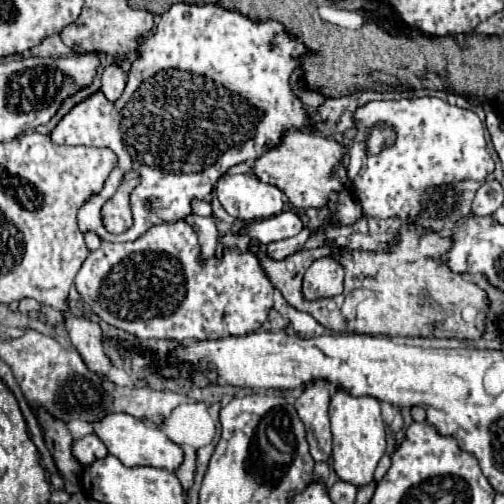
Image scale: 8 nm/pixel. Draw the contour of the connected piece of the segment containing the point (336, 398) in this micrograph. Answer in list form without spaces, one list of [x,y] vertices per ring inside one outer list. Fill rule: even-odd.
[[[339,389],[331,397],[329,417],[333,431],[333,469],[337,479],[345,479],[345,483],[353,483],[355,487],[369,485],[373,481],[375,467],[387,449],[387,435],[379,401],[373,397],[351,397]]]

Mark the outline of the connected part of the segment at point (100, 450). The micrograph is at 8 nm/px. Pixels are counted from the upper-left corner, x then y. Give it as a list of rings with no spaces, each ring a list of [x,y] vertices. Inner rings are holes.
[[[87,435],[73,443],[73,455],[81,465],[89,465],[95,459],[105,459],[105,455],[109,455],[109,451],[107,451],[105,443],[101,443],[101,439],[97,439],[97,435]]]

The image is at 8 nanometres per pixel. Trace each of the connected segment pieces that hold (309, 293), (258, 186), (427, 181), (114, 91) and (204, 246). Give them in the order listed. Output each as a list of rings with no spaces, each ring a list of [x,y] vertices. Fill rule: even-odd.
[[[321,257],[313,261],[303,277],[303,295],[307,299],[335,297],[343,293],[343,267],[331,259]]]
[[[223,175],[215,191],[223,209],[241,221],[273,217],[281,213],[285,205],[283,193],[259,181],[255,175]]]
[[[415,97],[415,99],[399,99],[399,101],[395,101],[395,99],[389,99],[389,101],[367,101],[365,105],[361,105],[361,107],[355,109],[353,121],[355,121],[355,127],[357,127],[357,123],[361,123],[361,135],[355,135],[353,145],[351,145],[351,149],[349,149],[347,175],[349,175],[349,181],[351,181],[351,193],[361,201],[363,211],[365,211],[365,217],[393,217],[393,215],[399,215],[401,219],[407,219],[407,217],[415,217],[415,215],[419,215],[419,213],[439,215],[439,209],[423,209],[423,205],[421,205],[423,199],[427,199],[431,193],[437,191],[437,185],[441,185],[441,183],[449,185],[449,183],[463,181],[463,179],[487,179],[487,177],[493,173],[493,169],[495,169],[495,163],[493,163],[493,159],[491,159],[489,151],[487,151],[487,145],[485,145],[485,143],[487,143],[484,134],[485,126],[481,119],[479,119],[473,111],[465,111],[465,109],[453,107],[453,105],[449,105],[449,103],[445,103],[445,101],[437,99],[437,97]],[[367,147],[369,147],[369,151],[381,151],[381,147],[385,147],[385,149],[383,149],[383,153],[367,155]]]
[[[119,65],[107,67],[107,69],[103,71],[103,75],[101,75],[101,81],[103,81],[103,87],[101,87],[103,95],[105,95],[111,103],[115,103],[115,101],[121,97],[121,91],[125,89],[125,77],[123,77],[121,67],[119,67]]]
[[[187,215],[185,221],[197,231],[199,241],[201,241],[201,255],[203,257],[213,257],[217,241],[219,241],[219,231],[215,225],[215,217],[199,217],[199,215]]]

